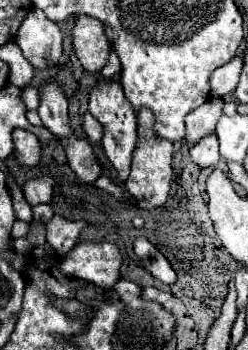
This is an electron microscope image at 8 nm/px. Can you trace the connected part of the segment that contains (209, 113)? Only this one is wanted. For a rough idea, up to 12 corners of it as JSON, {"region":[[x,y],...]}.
{"region":[[210,97],[186,117],[186,141],[212,133],[224,99]]}

